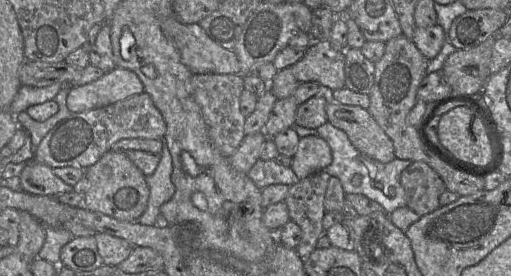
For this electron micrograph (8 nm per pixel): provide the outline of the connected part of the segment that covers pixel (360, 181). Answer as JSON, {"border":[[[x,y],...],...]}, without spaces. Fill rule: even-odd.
{"border":[[[329,122],[316,129],[298,125],[295,125],[293,128],[300,138],[308,135],[319,136],[328,143],[332,153],[332,162],[323,171],[327,172],[330,176],[337,177],[346,194],[364,195],[380,204],[387,215],[390,215],[398,208],[406,206],[406,197],[400,183],[400,176],[411,161],[399,158],[395,158],[388,163],[376,161],[358,151],[349,140],[347,134]],[[390,191],[391,194],[389,193]]]}

